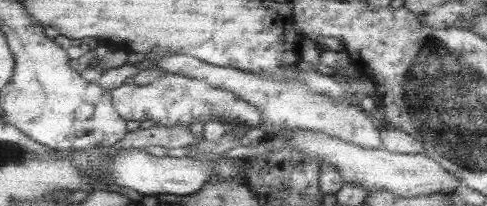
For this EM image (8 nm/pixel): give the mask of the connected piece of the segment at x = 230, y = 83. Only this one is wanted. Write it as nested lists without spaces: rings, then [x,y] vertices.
[[[177,53],[159,58],[153,67],[168,74],[205,80],[213,86],[234,92],[240,99],[255,105],[262,112],[263,129],[271,134],[280,132],[281,129],[305,129],[340,138],[361,148],[382,147],[381,121],[377,115],[350,105],[349,100],[334,100],[330,96],[317,94],[306,84],[285,83],[283,79],[261,77],[233,67],[213,66],[194,56]]]

